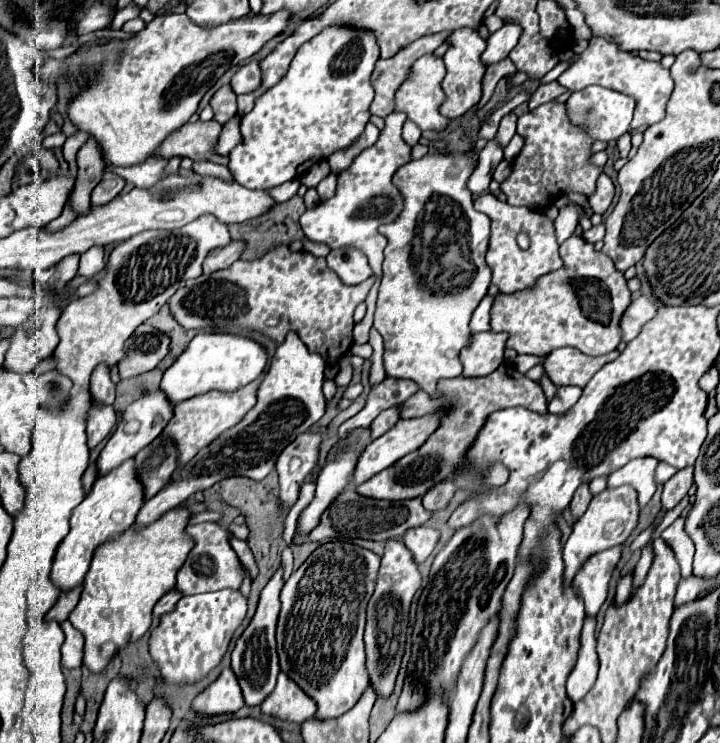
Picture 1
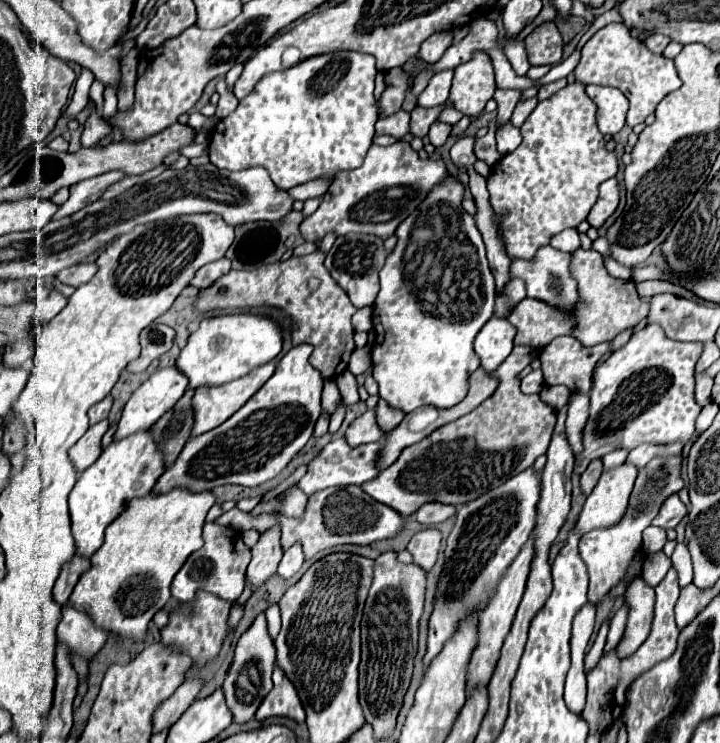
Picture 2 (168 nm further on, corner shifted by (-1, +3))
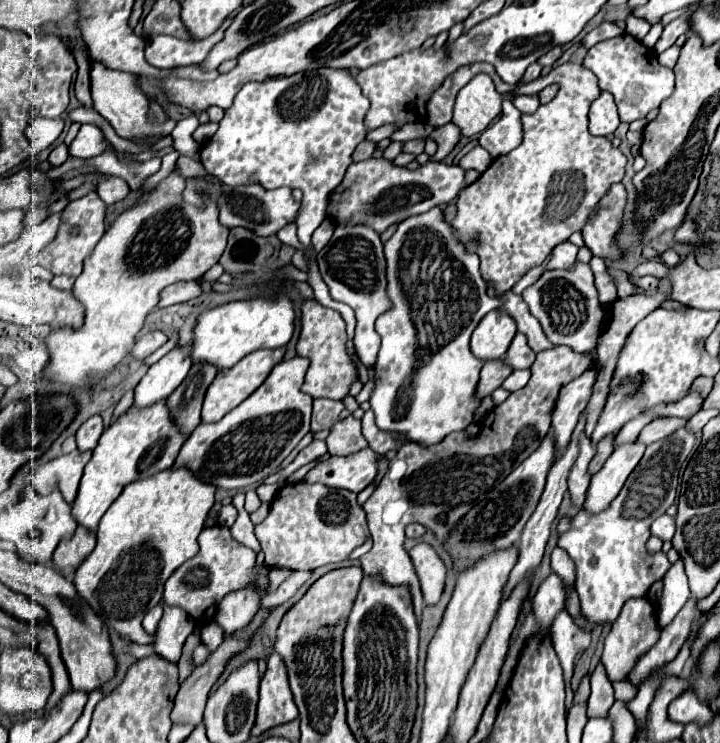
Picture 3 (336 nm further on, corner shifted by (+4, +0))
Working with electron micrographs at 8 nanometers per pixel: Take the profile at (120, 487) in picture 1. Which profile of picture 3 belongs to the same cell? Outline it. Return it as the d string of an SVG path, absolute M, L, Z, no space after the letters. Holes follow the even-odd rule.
M154 404L154 408L146 408L146 412L138 412L138 416L130 416L130 412L126 412L118 422L104 430L92 452L92 460L84 468L78 494L72 502L74 520L86 530L96 532L100 518L120 496L124 486L154 476L156 472L166 470L166 466L170 468L184 440L186 436L178 436L178 428L170 424L166 404Z

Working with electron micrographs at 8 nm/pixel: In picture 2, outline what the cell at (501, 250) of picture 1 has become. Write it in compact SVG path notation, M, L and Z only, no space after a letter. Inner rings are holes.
M547 245L547 247L541 247L537 251L535 261L523 261L523 259L513 261L511 263L511 275L525 279L527 297L545 301L553 309L571 311L571 309L575 309L575 305L579 301L579 291L577 291L577 281L571 277L569 263L571 263L571 253L563 253L563 251L557 251L551 245Z

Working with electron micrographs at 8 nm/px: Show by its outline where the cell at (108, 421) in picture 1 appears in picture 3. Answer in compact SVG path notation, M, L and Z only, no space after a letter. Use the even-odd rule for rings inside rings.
M70 452L64 456L58 456L58 464L46 464L46 470L34 470L32 472L32 486L38 494L48 494L54 488L62 492L68 504L76 498L78 482L82 478L82 470L92 458L92 452Z

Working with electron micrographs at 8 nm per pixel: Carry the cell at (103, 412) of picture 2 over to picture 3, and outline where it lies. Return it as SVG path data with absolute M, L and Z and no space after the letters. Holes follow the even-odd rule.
M90 416L82 426L80 430L76 432L76 444L78 444L78 450L94 450L100 436L104 432L104 424L102 424L102 416Z

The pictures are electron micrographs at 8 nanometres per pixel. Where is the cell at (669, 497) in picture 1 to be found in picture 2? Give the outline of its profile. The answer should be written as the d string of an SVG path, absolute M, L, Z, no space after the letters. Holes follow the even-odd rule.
M671 495L671 497L663 503L663 507L661 507L659 515L655 517L653 525L663 527L663 529L675 529L685 515L687 515L685 505L679 501L677 495Z

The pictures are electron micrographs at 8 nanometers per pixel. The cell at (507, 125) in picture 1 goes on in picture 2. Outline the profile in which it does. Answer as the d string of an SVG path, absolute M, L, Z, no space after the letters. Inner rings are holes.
M537 97L519 101L519 103L517 103L517 107L515 107L515 111L513 111L511 123L513 123L513 125L517 125L517 127L521 127L521 125L525 123L525 119L531 115L531 111L537 107L537 103L539 103L539 101L537 101Z

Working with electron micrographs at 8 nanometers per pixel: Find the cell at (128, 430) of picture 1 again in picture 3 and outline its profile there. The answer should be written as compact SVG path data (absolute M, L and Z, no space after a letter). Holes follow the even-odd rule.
M190 346L174 348L148 368L146 376L140 380L140 384L134 390L132 408L140 410L156 402L162 402L182 384L192 366L190 356L186 356L186 352L190 352Z

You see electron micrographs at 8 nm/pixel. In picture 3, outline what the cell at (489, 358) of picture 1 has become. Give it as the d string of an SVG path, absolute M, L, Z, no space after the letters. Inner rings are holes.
M492 310L476 326L470 340L470 350L476 358L484 362L500 360L504 358L514 334L516 334L514 320L502 310Z

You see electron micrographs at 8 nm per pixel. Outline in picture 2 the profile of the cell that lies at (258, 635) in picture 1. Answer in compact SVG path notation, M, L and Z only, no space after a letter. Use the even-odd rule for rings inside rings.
M261 613L253 621L253 625L241 635L241 639L235 647L233 663L227 671L225 681L223 681L223 693L227 697L227 707L231 709L231 715L233 715L235 723L247 723L249 719L255 717L255 711L261 705L263 697L271 691L273 665L275 665L275 647L273 647L269 635L267 635L265 615Z

